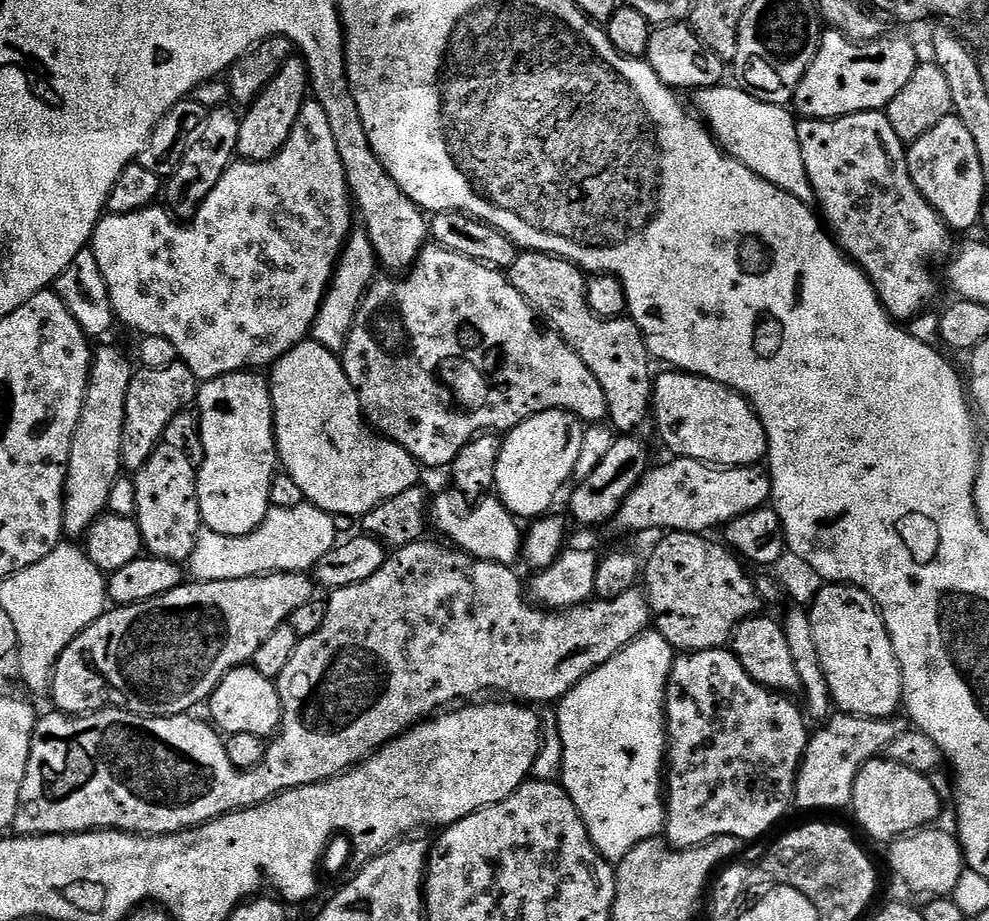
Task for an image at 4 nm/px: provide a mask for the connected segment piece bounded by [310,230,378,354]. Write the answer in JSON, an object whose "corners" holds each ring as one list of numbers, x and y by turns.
{"corners":[[356,230,348,237,348,243,340,254,340,261,336,264,336,273,332,276,332,283,328,293,324,295,322,306,312,323,311,339,322,345,326,350,337,354,343,353,348,336,352,333,354,318,360,309,360,299,368,292,372,281,377,279,378,261,372,244,368,241,368,234,363,230]]}

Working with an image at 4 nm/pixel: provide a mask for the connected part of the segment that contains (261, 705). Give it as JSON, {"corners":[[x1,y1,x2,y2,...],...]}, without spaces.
{"corners":[[241,666,230,670,218,682,211,696,206,701,206,709,212,717,211,723,221,733,233,736,234,734,254,734,271,738,280,731,282,718,282,702,275,683,258,674,258,670,251,666]]}

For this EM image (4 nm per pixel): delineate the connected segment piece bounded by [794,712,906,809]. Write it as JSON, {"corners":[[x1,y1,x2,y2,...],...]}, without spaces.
{"corners":[[848,713,833,715,817,733,809,735,808,745,796,775,795,807,844,808,852,802,852,791,858,770,867,760,887,753,890,742,905,732,906,724,899,717,870,719]]}

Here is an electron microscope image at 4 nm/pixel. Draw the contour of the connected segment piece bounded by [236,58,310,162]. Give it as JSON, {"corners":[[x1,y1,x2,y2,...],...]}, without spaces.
{"corners":[[300,58,288,60,286,66,282,66,278,78,274,78,274,82,270,82,270,86,262,90,262,94,253,104,247,105,245,112,248,113,240,116,237,157,250,162,266,162,277,156,282,146,286,146,290,130,294,130,294,122,298,122,298,114,309,96,308,65]]}

